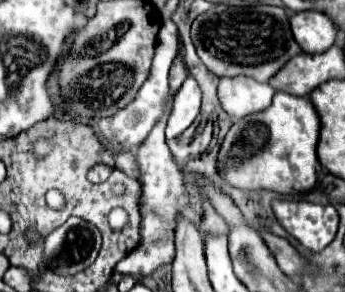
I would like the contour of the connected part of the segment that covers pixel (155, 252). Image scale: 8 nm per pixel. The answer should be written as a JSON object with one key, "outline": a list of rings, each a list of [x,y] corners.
{"outline":[[[143,212],[141,246],[137,246],[137,250],[123,258],[115,266],[115,272],[151,276],[163,264],[171,264],[173,256],[173,230],[165,222],[159,222],[159,218],[155,218],[153,214]]]}

